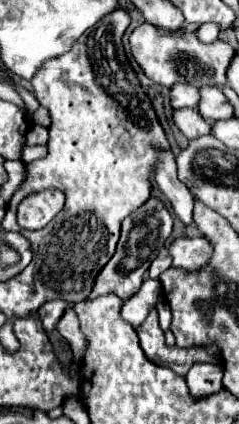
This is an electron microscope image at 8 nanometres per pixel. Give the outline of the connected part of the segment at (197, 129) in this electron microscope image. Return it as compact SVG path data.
M175 109L173 111L173 123L179 127L179 131L187 139L195 139L195 137L211 133L209 121L205 121L195 109L181 109L181 111Z

